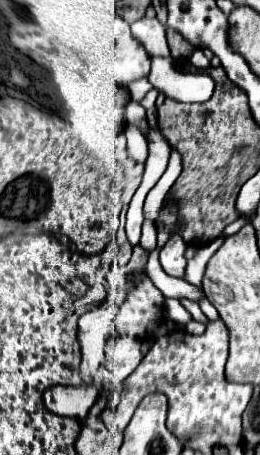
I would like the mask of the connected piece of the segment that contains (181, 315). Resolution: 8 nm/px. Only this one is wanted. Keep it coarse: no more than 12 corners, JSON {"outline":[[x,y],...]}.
{"outline":[[174,298],[164,300],[164,310],[176,324],[188,324],[192,316]]}

